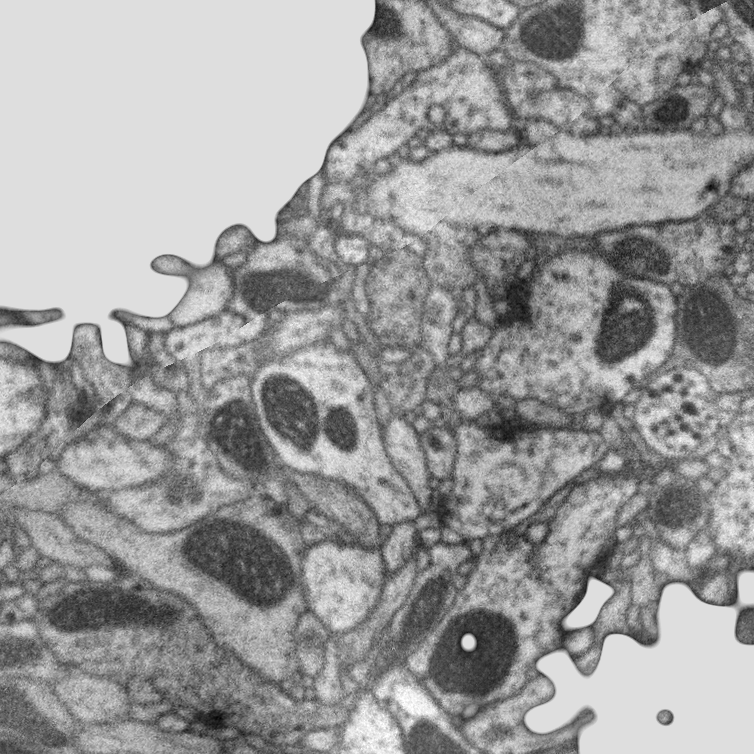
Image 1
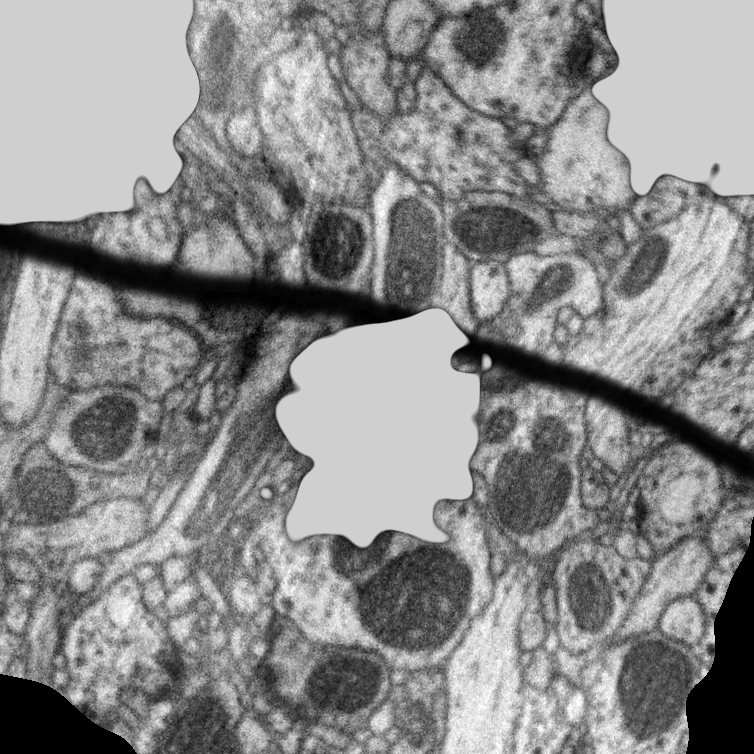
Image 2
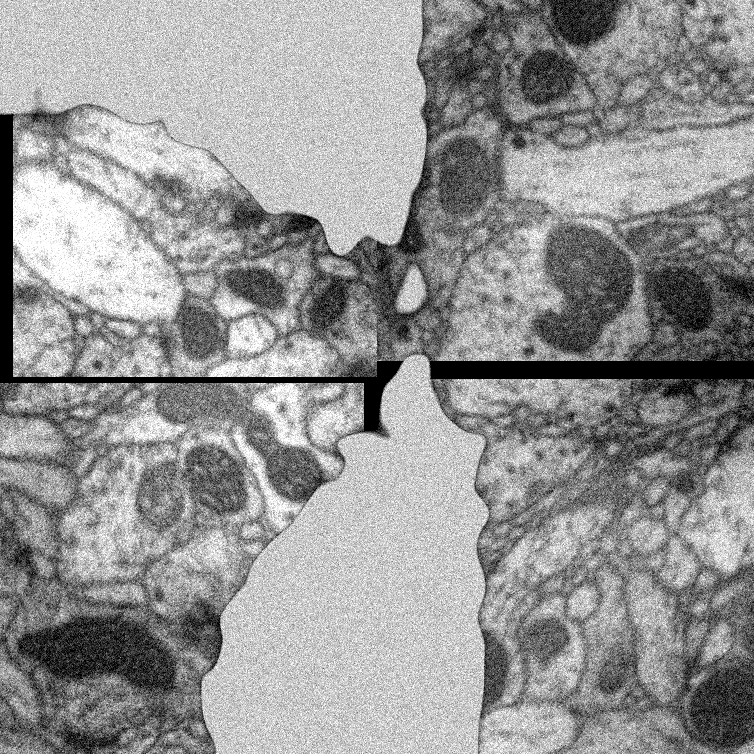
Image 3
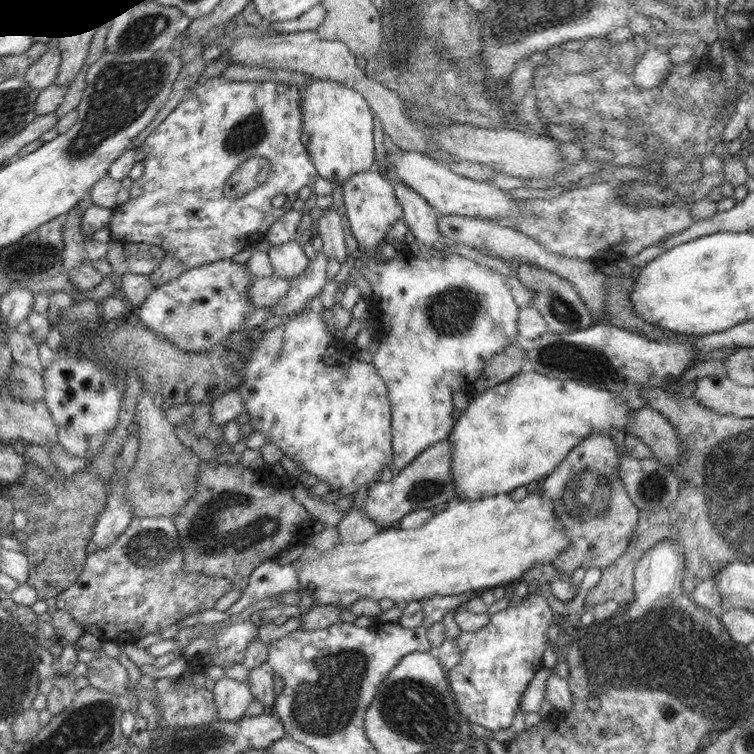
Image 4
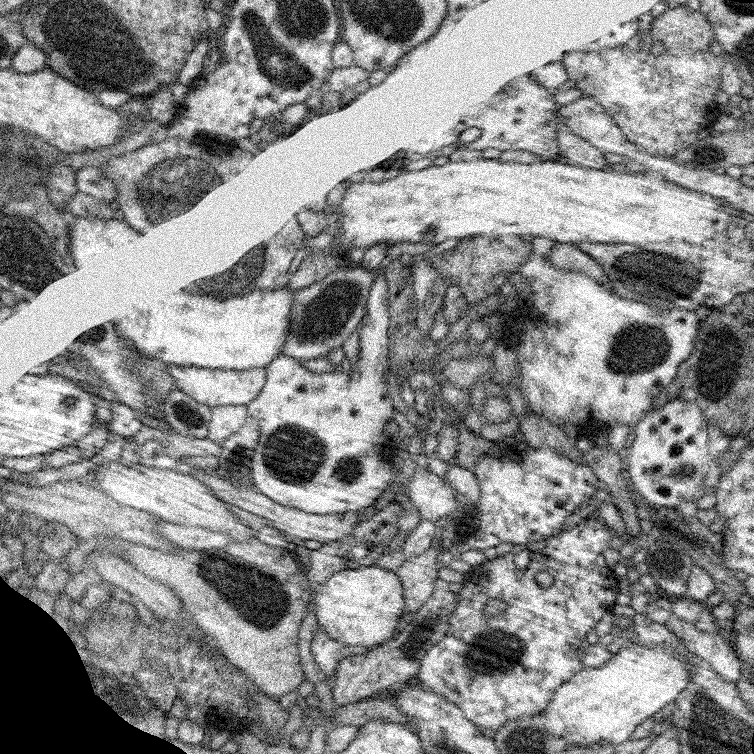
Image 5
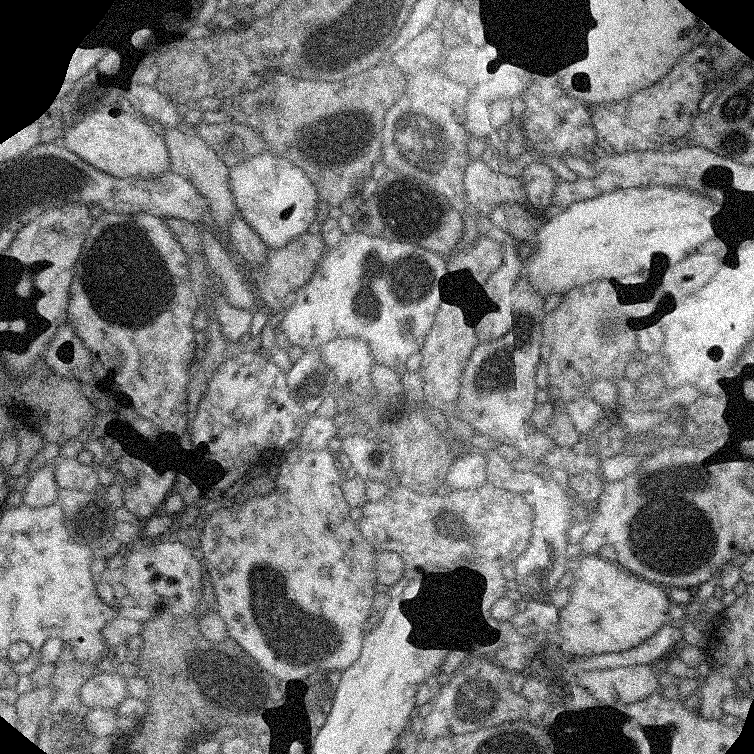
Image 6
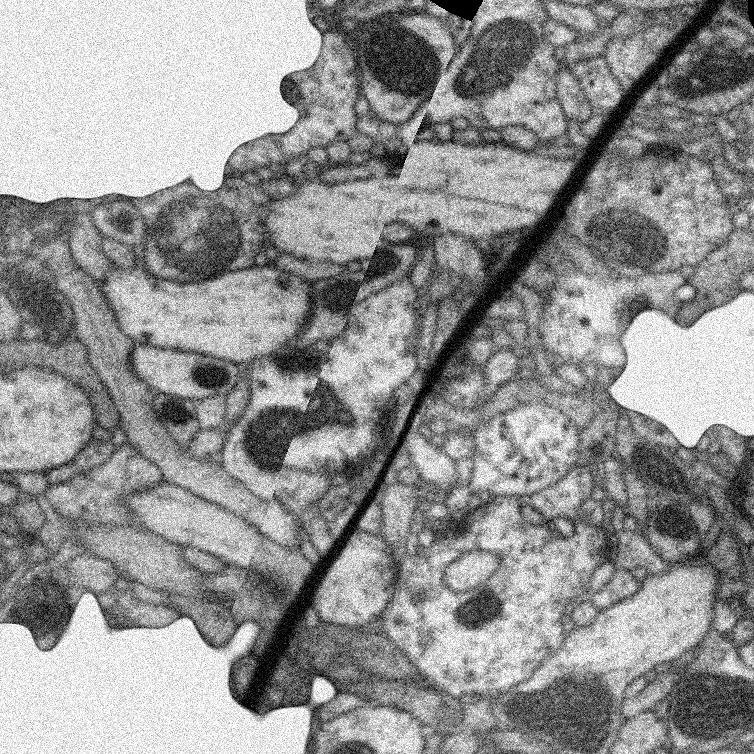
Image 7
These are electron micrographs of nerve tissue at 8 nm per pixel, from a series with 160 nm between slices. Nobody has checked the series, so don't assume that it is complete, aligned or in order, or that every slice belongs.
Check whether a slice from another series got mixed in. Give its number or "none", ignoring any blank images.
none

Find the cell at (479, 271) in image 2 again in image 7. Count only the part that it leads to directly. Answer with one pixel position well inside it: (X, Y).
(189, 376)

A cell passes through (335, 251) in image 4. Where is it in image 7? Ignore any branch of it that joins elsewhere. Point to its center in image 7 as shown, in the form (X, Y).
(399, 501)

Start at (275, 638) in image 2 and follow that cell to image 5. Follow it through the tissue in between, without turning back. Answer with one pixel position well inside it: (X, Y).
(745, 378)

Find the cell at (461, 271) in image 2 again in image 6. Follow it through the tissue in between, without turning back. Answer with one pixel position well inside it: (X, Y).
(451, 340)

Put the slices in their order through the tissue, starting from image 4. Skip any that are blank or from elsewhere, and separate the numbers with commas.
4, 7, 5, 1, 6, 3, 2

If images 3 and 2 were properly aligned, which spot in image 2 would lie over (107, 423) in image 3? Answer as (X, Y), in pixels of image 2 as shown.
(393, 137)

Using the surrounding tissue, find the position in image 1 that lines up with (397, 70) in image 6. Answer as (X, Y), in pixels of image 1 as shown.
(134, 553)

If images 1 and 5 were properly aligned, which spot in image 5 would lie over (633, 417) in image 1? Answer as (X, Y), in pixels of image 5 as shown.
(623, 457)

